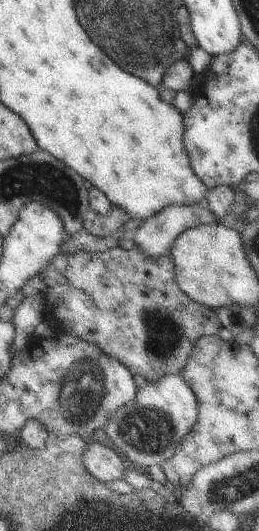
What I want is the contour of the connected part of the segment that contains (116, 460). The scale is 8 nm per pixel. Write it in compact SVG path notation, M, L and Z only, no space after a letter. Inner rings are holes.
M96 441L88 442L83 463L85 469L94 478L97 478L99 483L106 484L123 479L123 474L127 472L121 456L115 450L111 450L111 448L107 448L107 446L103 446Z

